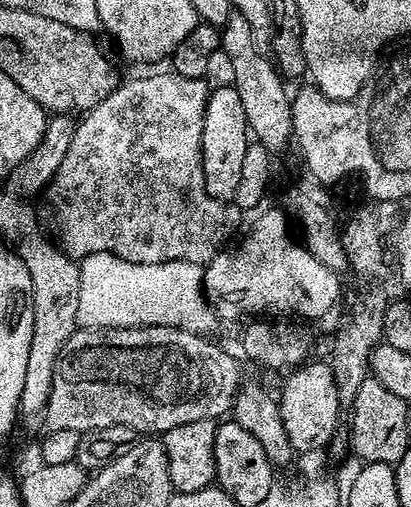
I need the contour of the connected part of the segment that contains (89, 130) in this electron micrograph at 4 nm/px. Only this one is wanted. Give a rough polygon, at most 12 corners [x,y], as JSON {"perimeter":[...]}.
{"perimeter":[[206,78],[123,81],[48,187],[68,257],[205,264]]}

